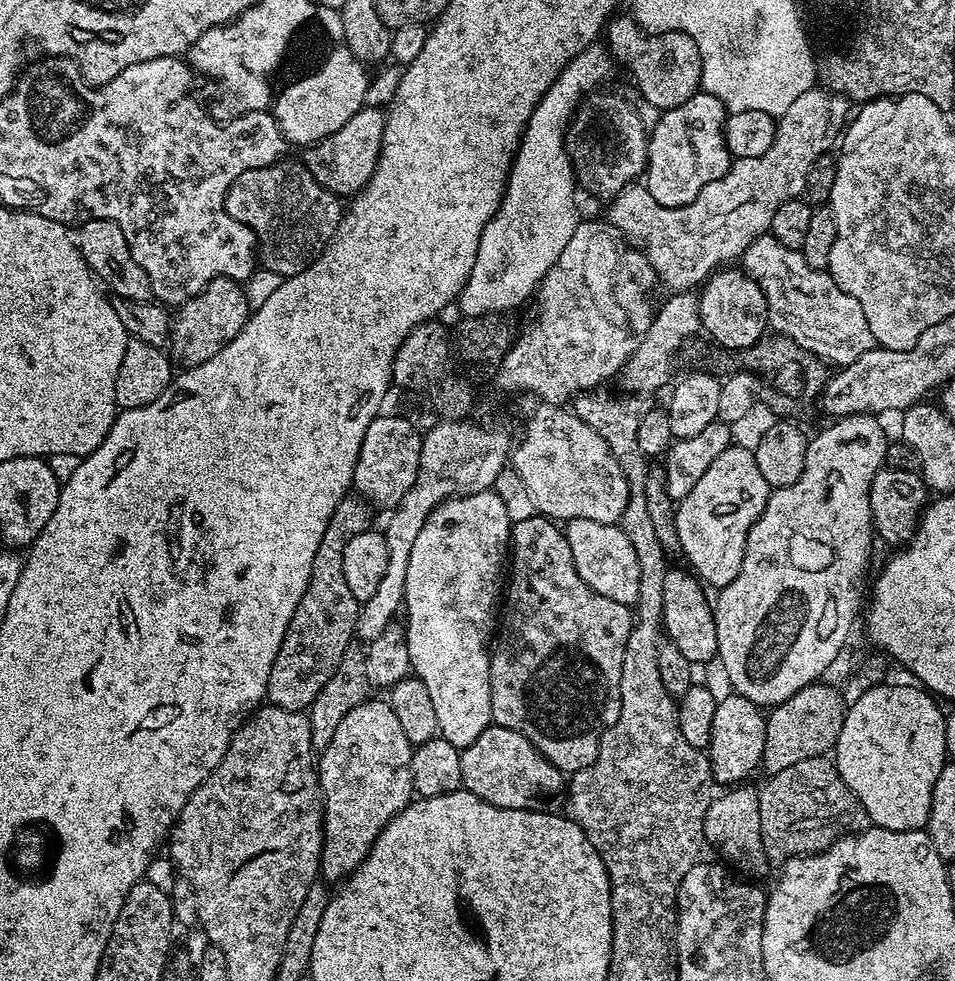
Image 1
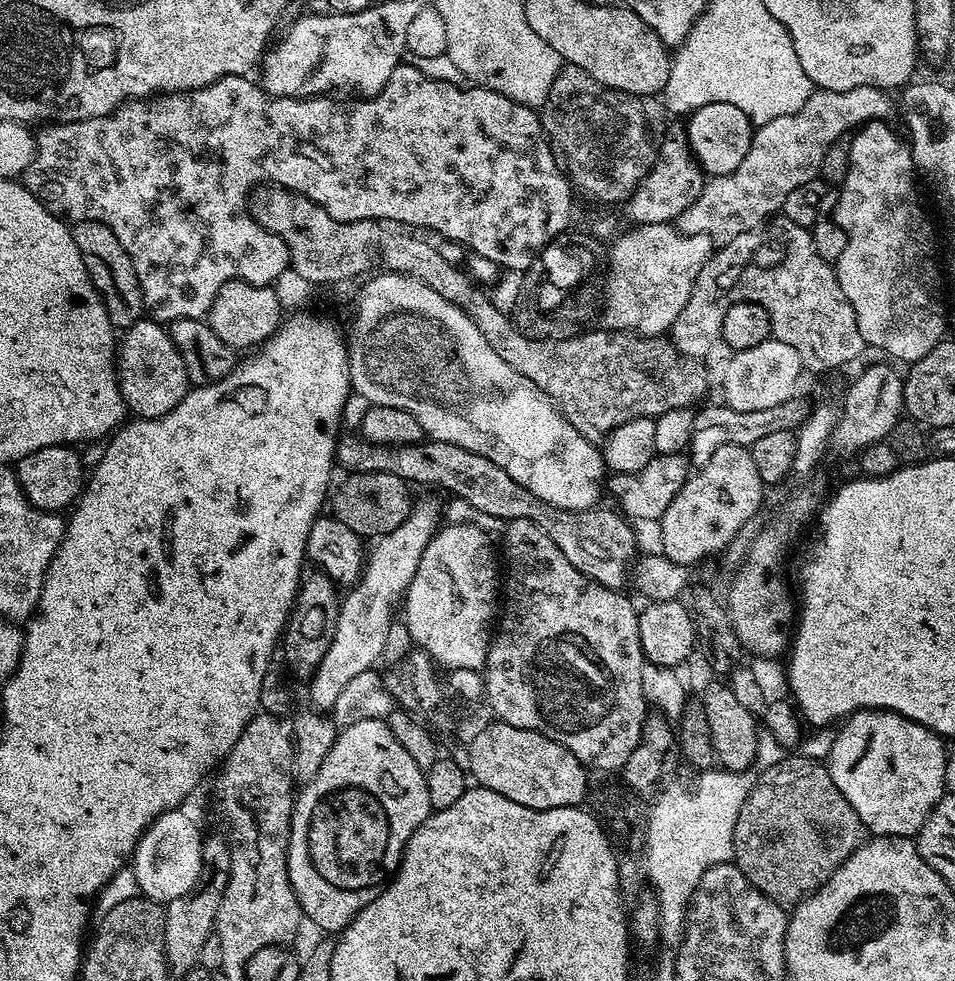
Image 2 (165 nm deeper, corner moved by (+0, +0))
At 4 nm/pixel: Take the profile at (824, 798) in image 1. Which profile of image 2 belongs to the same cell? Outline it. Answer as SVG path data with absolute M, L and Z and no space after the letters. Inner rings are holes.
M793 754L778 762L778 766L763 769L759 775L755 777L750 794L744 799L738 822L734 822L734 863L766 898L785 910L791 910L818 891L834 874L834 870L838 870L838 866L842 866L842 862L846 862L854 850L862 847L866 829L862 818L854 814L854 806L850 806L842 790L834 786L827 763Z

